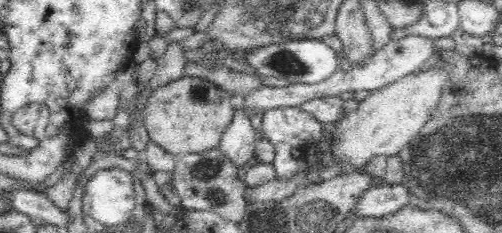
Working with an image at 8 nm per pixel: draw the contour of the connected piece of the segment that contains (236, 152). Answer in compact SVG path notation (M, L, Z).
M241 108L235 110L230 125L221 136L219 148L237 168L244 169L245 164L254 157L256 132L251 126L249 114Z

